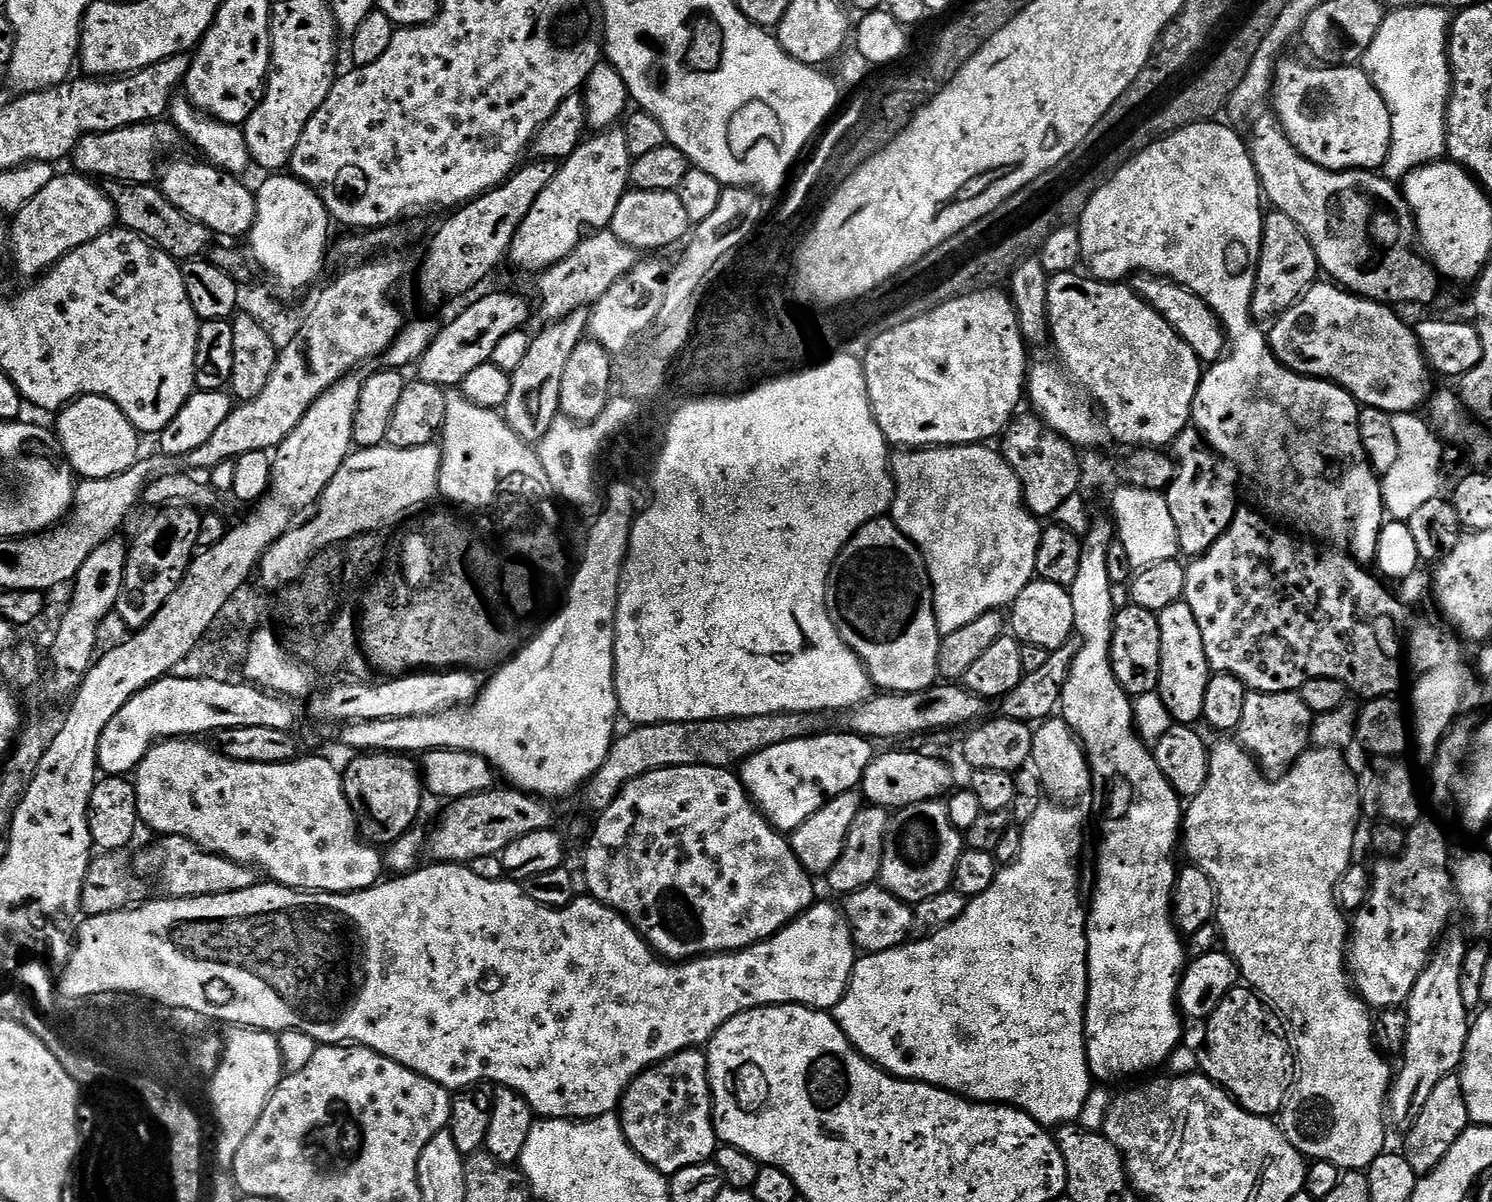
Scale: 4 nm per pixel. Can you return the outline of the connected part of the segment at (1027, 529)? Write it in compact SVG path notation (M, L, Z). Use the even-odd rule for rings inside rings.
M987 443L983 444L953 444L951 446L929 446L923 450L900 450L891 457L892 485L895 492L892 495L890 519L902 530L902 534L922 554L928 577L932 583L932 601L936 611L936 625L942 634L962 630L966 622L974 622L986 612L1007 609L1022 594L1024 587L1036 576L1037 544L1040 541L1042 524L1037 517L1029 512L1024 505L1024 496L1021 494L1020 483L1014 470L1005 462L1003 455L996 452Z

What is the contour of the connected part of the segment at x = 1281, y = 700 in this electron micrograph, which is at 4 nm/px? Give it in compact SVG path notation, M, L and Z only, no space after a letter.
M1295 692L1247 693L1243 700L1242 716L1236 731L1240 746L1257 765L1270 776L1283 775L1292 763L1307 751L1313 712Z

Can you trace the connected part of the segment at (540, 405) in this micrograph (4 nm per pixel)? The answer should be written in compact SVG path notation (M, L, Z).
M579 308L569 316L553 320L530 339L530 350L526 350L526 359L510 375L510 398L506 398L502 415L510 427L523 440L539 442L553 422L561 415L560 395L562 394L562 374L566 370L566 361L574 354L574 346L585 339L589 331L589 309Z

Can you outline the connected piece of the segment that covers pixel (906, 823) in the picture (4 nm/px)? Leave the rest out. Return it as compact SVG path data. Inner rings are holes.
M943 799L897 808L889 815L888 829L884 831L879 887L913 906L926 898L934 898L934 894L942 894L951 889L954 866L961 851L961 833L948 821L948 805Z

